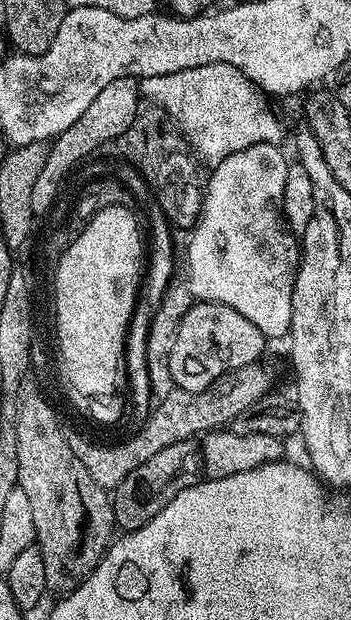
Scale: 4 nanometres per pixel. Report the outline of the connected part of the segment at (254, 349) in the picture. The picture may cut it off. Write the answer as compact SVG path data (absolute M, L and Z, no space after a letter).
M194 301L179 324L169 353L174 387L186 390L188 394L205 390L225 374L257 362L265 346L267 340L261 335L259 328L255 328L255 324L247 320L247 316L239 316L235 308L218 302Z

